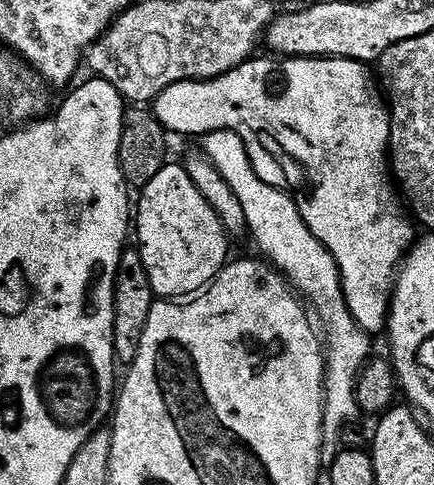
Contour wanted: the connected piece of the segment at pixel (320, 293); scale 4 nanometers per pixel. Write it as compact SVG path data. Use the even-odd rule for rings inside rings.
M214 130L202 135L201 142L202 153L206 154L217 172L221 172L229 188L233 188L241 208L245 208L246 233L251 234L252 240L259 245L258 253L287 279L292 291L301 295L313 314L315 309L314 317L321 331L323 348L323 443L319 452L324 459L330 460L341 449L341 435L354 419L351 417L360 413L355 399L355 385L360 368L368 362L372 353L371 342L367 339L370 338L368 331L361 329L357 320L353 320L345 304L339 265L325 244L321 244L321 240L309 232L301 212L295 207L294 197L286 190L265 184L265 180L257 176L241 136L232 130Z

